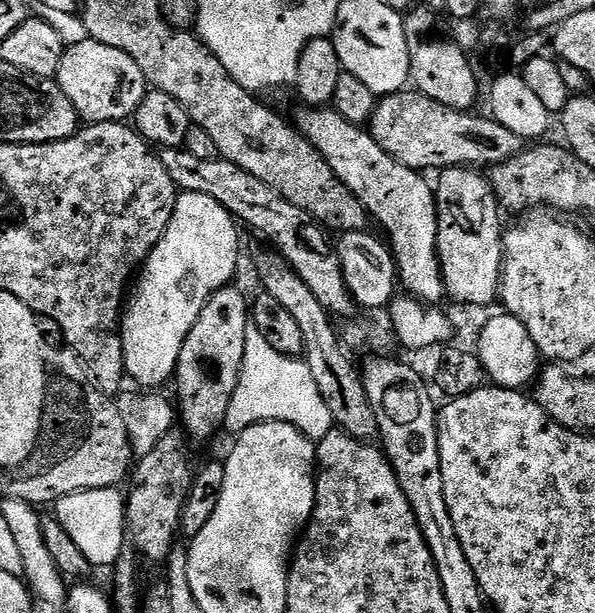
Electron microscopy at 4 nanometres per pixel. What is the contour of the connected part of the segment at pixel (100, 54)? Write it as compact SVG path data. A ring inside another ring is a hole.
M90 38L80 44L72 44L64 51L57 83L61 86L61 90L65 90L65 98L73 102L80 121L88 125L118 124L130 121L135 115L137 106L141 106L141 102L149 91L149 85L141 66L137 66L137 62L129 58L125 50L113 50L113 46L105 46Z

